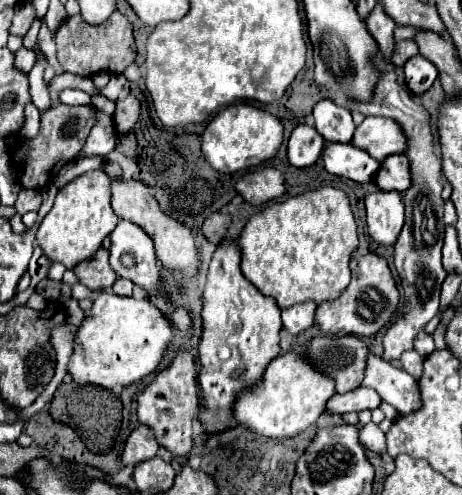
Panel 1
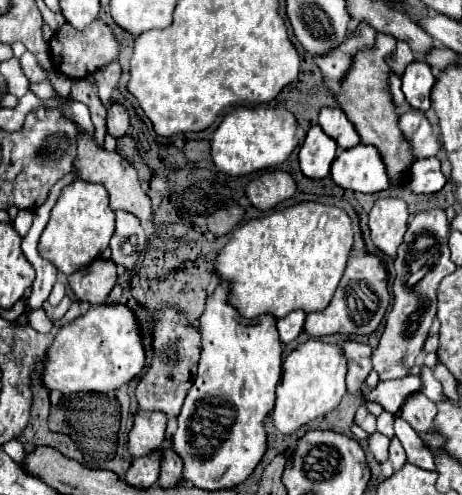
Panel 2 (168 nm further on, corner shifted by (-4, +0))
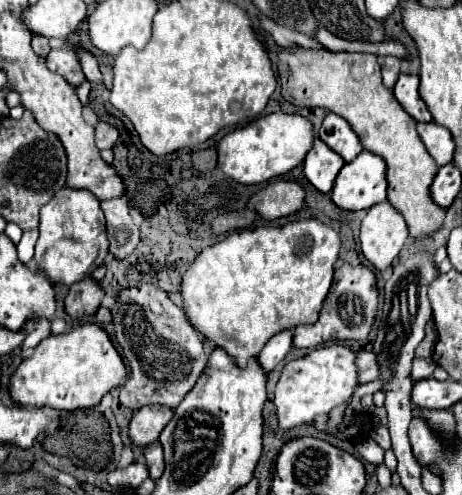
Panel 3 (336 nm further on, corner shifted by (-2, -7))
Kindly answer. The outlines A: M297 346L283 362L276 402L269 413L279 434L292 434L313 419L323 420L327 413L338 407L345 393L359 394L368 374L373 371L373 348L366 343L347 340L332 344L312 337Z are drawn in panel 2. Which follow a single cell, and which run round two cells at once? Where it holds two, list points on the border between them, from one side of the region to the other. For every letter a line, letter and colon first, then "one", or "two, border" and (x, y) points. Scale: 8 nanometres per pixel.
A: two, border (340, 343), (346, 362), (344, 381), (347, 392)

